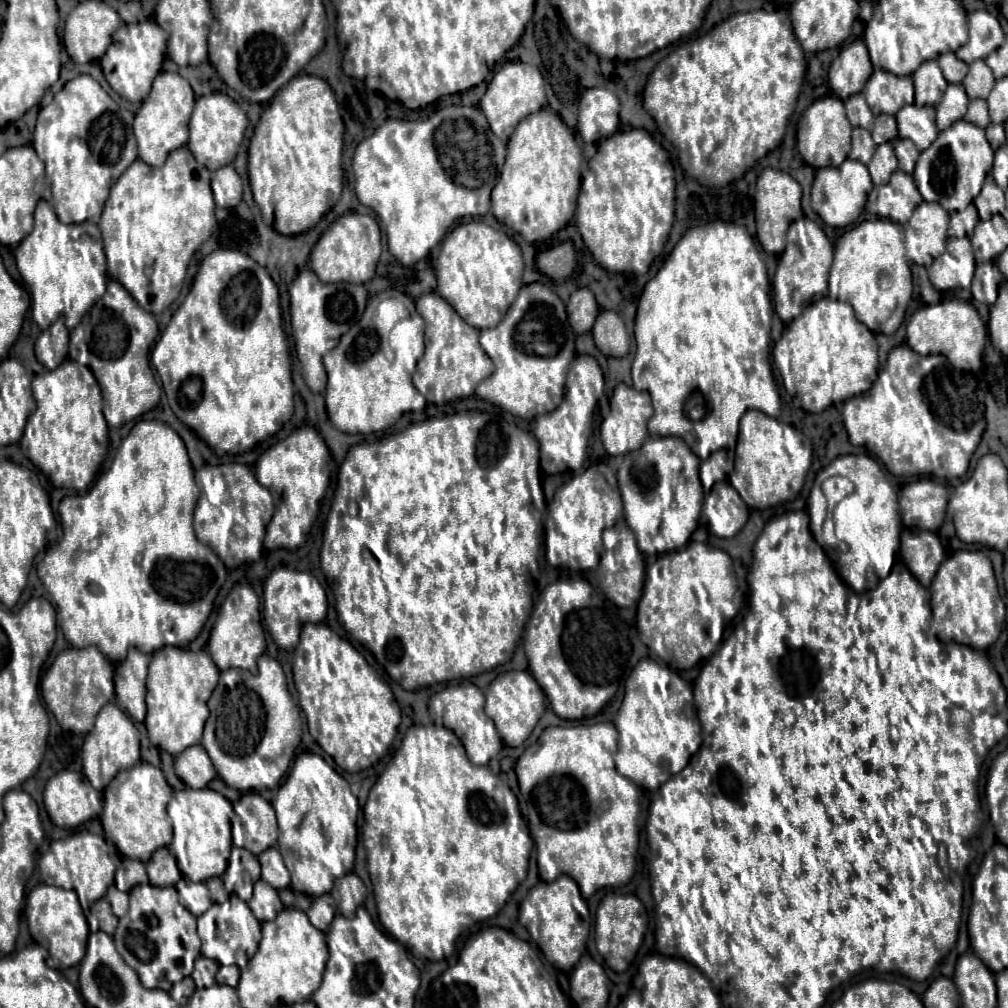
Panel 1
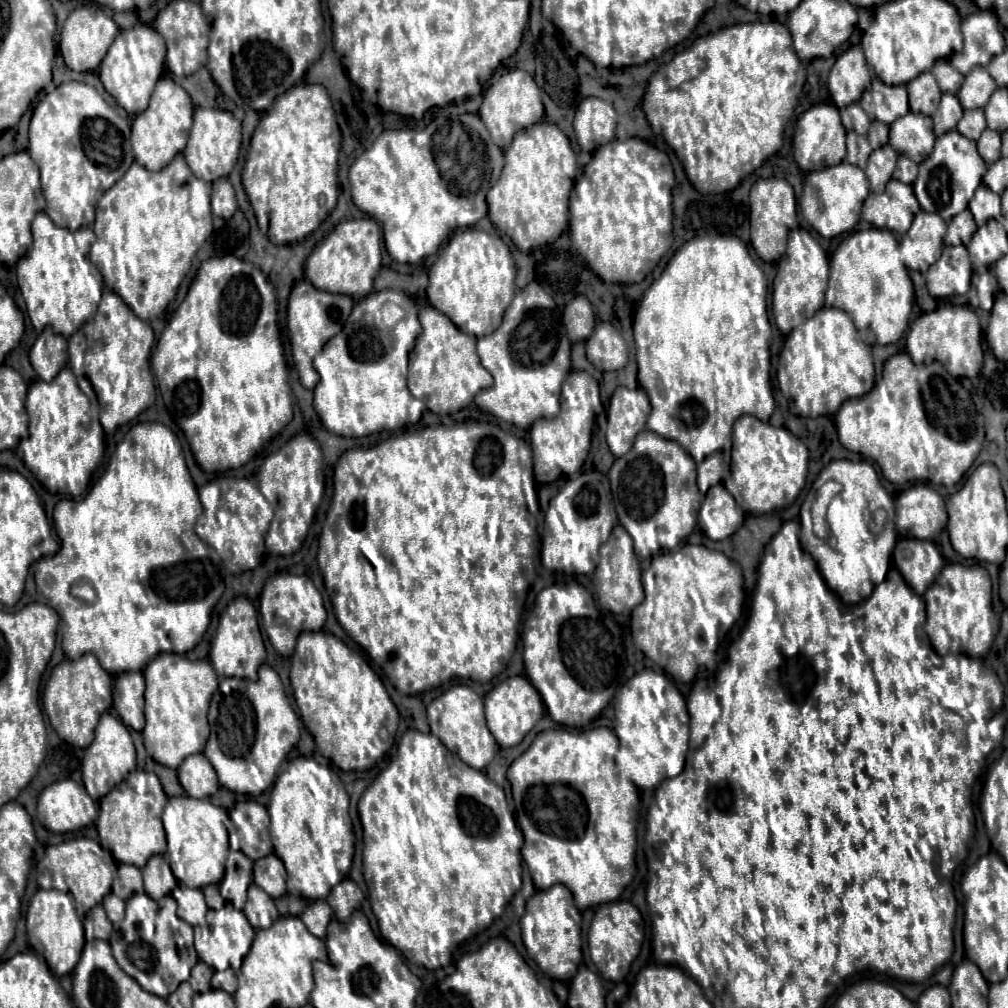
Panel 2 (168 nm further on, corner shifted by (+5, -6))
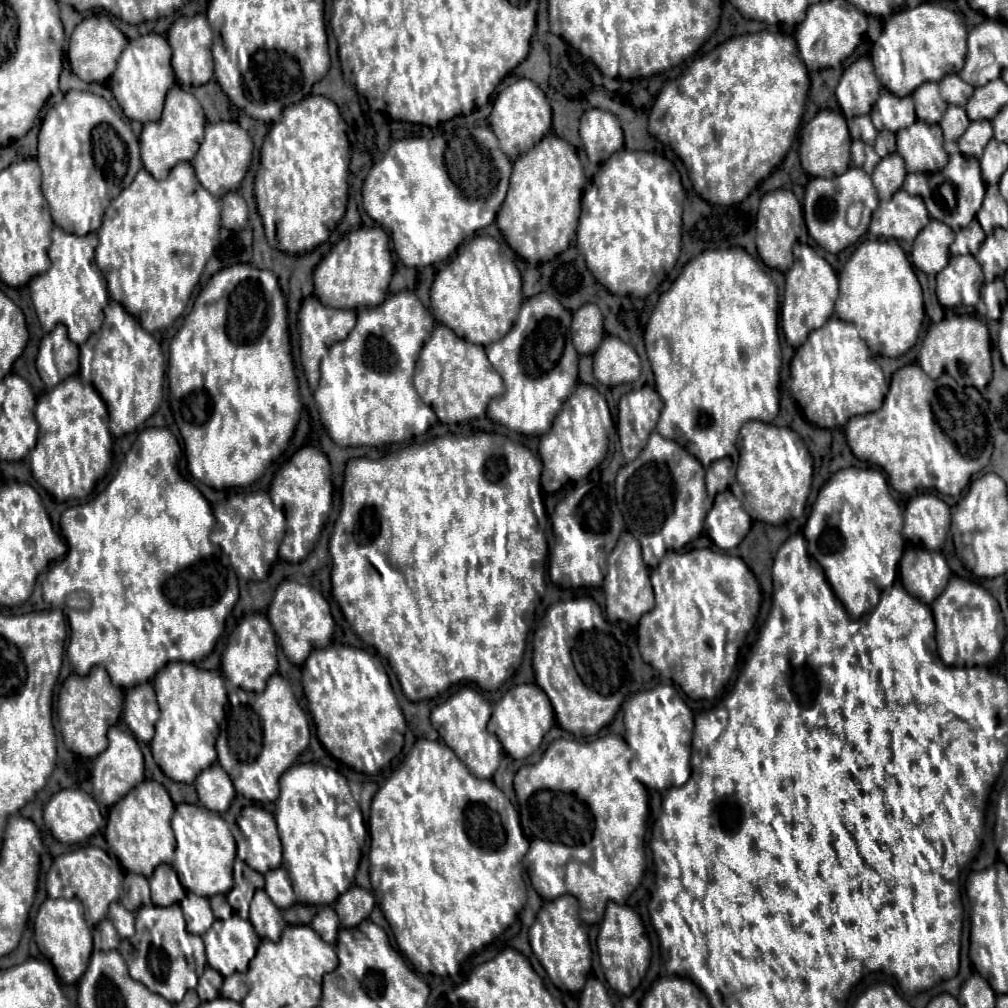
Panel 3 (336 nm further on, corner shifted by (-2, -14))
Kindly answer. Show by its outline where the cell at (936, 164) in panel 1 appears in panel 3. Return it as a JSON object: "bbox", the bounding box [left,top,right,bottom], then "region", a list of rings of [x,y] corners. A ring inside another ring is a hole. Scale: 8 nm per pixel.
{"bbox":[926,151,986,231],"region":[[[960,151],[950,153],[946,167],[930,175],[930,191],[932,193],[926,199],[926,209],[930,217],[946,223],[952,231],[960,231],[960,227],[966,227],[974,219],[986,193],[986,183],[980,173],[980,161]]]}

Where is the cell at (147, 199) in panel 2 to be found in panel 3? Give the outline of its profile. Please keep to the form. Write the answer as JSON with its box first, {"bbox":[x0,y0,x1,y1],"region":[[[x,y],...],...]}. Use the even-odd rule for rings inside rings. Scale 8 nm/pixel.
{"bbox":[96,163,220,333],"region":[[[178,163],[162,181],[152,179],[148,171],[140,169],[134,181],[110,203],[104,223],[96,231],[100,239],[96,247],[96,263],[106,275],[110,298],[124,305],[124,309],[150,333],[170,327],[184,313],[206,261],[215,253],[219,231],[220,201],[200,187],[190,163]]]}

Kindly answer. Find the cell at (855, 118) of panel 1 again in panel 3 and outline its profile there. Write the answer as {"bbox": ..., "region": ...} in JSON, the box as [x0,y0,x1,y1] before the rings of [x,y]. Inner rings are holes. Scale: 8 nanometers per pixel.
{"bbox":[854,115,878,145],"region":[[[860,115],[860,119],[854,119],[854,123],[856,123],[858,129],[860,129],[860,137],[858,137],[858,139],[862,139],[862,141],[868,143],[868,145],[874,145],[874,139],[876,139],[878,131],[876,131],[876,127],[872,125],[870,117],[868,117],[868,115]]]}

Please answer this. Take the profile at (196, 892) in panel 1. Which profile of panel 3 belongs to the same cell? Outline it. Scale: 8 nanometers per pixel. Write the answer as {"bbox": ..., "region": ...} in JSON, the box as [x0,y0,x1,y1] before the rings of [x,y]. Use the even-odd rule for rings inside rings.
{"bbox":[180,893,214,935],"region":[[[188,893],[188,895],[180,901],[180,907],[182,907],[182,911],[184,911],[186,927],[188,927],[190,933],[202,935],[202,933],[208,931],[208,927],[214,923],[214,915],[212,915],[210,903],[208,903],[208,899],[204,899],[204,897],[198,897],[198,895]]]}

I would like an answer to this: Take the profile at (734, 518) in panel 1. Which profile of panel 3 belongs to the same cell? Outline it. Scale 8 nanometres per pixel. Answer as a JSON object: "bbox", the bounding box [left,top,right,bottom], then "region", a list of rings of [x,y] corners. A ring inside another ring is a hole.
{"bbox":[704,491,751,549],"region":[[[730,491],[716,495],[712,509],[706,515],[704,530],[720,549],[736,547],[751,527],[751,518]]]}

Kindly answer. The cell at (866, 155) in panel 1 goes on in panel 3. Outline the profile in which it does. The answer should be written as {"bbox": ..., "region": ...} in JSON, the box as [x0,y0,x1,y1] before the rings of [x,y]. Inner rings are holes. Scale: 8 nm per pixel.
{"bbox":[862,143,880,174],"region":[[[864,143],[864,163],[862,169],[871,174],[880,161],[880,156],[876,153],[873,146]]]}

